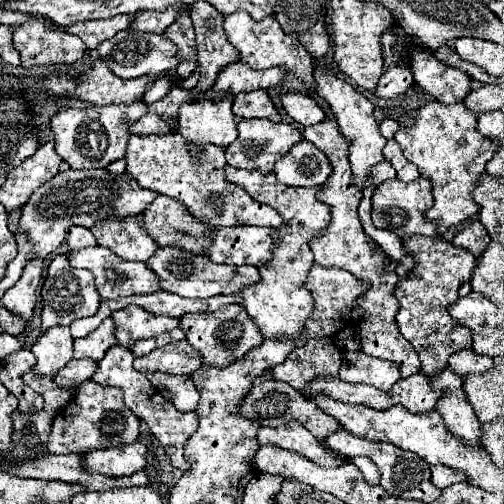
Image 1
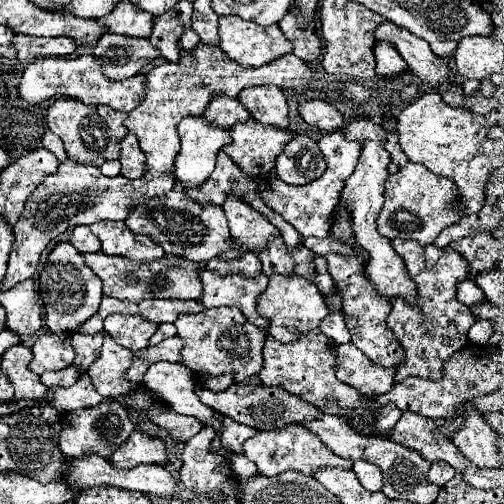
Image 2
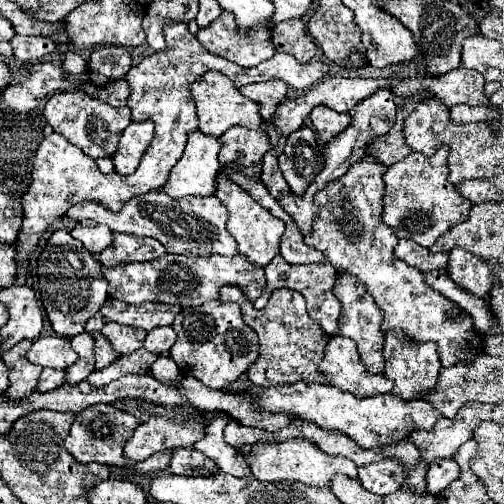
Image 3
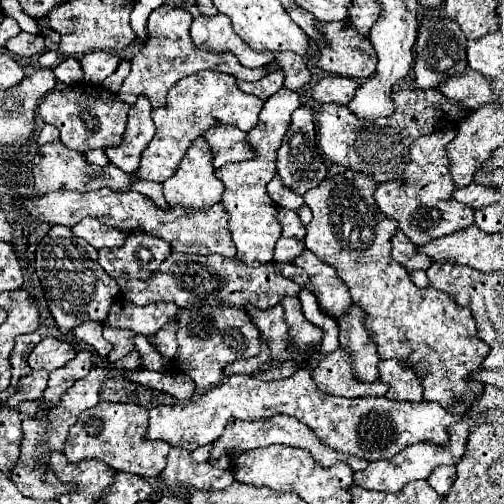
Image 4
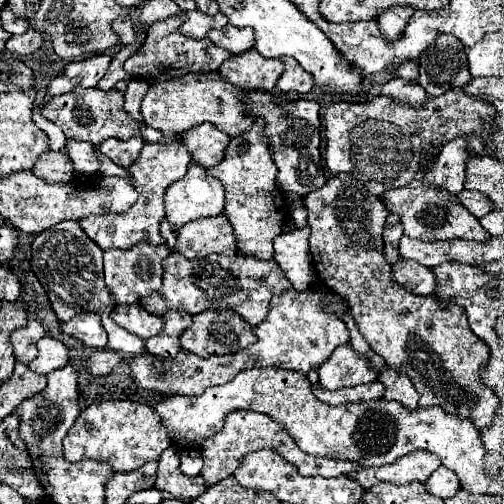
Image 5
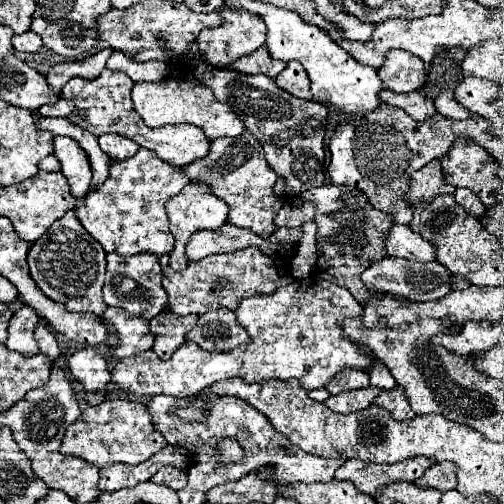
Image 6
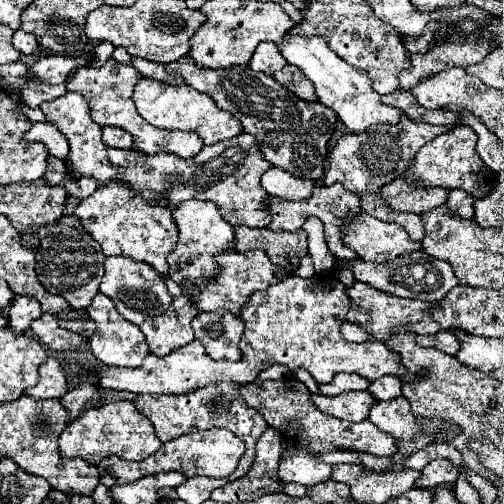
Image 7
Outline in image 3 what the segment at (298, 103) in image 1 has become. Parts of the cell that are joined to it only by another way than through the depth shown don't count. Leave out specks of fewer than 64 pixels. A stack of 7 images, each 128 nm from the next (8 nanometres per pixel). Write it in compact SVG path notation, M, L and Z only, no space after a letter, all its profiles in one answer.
M316 106L310 112L310 122L316 128L318 136L322 138L322 142L328 142L328 140L332 140L332 136L336 136L340 130L344 130L350 124L350 116L340 114L326 106Z

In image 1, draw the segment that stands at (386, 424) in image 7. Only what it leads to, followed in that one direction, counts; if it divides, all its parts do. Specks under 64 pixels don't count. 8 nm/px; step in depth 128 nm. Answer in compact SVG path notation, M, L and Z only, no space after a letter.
M408 236L404 238L404 246L416 258L416 268L410 276L400 278L394 290L394 296L400 302L400 310L396 314L398 328L402 336L414 346L422 362L422 374L432 376L448 366L448 358L462 350L472 348L472 332L462 324L456 324L450 316L446 306L456 302L458 288L472 278L478 258L460 246L454 246L440 236Z

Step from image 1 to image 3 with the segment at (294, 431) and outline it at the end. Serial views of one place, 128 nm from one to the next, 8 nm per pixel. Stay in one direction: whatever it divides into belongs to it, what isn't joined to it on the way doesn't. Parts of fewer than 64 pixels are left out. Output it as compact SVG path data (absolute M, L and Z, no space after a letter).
M292 438L284 442L262 442L262 444L246 444L240 448L242 456L252 466L252 474L260 482L282 482L282 480L298 480L308 486L326 488L334 474L346 474L356 478L356 464L342 456L324 454L314 442L304 438Z

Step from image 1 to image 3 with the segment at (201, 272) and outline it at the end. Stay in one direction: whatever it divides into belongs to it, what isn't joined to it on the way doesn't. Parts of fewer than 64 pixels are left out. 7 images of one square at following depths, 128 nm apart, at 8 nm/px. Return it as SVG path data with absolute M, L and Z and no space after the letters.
M224 286L220 288L218 302L236 302L242 308L244 322L258 332L260 336L260 356L248 368L248 378L256 386L286 386L298 380L324 384L324 376L318 370L318 364L324 358L324 348L330 342L330 336L324 336L320 324L316 324L306 312L306 300L296 290L276 290L264 310L254 310L252 302L244 296L240 288Z

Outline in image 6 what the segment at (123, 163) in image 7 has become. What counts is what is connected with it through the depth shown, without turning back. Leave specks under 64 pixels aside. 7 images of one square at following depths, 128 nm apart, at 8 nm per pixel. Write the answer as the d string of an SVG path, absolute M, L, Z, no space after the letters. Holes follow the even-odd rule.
M60 98L60 100L52 102L52 104L40 106L40 114L48 114L48 116L68 116L68 112L72 112L72 108L74 108L72 100ZM246 130L236 138L218 138L210 144L210 154L192 166L184 166L190 180L204 180L212 186L214 194L222 198L230 208L230 218L234 226L248 228L262 238L270 238L276 230L274 218L284 204L284 196L274 192L278 174L270 168L264 158L260 142Z

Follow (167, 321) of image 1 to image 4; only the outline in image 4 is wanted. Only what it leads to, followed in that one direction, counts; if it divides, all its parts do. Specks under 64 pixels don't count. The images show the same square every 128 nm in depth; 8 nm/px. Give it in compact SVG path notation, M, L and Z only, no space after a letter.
M104 326L104 338L112 344L112 350L108 354L108 362L116 362L124 358L128 352L134 350L134 332L132 330L122 330L122 328L112 328Z

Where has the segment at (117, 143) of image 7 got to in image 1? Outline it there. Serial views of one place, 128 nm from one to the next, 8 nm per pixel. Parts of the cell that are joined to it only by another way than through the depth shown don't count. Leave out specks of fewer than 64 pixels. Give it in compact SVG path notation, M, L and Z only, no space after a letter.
M162 134L162 136L130 136L128 152L126 152L128 168L126 172L138 180L140 186L154 190L158 194L170 196L178 202L182 202L194 218L210 226L212 230L224 228L224 226L270 226L278 228L282 224L280 214L276 214L272 208L252 200L244 188L232 184L224 176L224 150L220 146L208 144L200 152L200 156L190 154L190 144L178 134Z

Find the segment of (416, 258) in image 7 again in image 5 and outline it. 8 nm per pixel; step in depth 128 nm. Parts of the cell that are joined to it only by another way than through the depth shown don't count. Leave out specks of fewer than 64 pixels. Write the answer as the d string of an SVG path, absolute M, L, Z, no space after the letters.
M400 260L392 266L392 278L404 286L406 290L424 296L436 292L436 282L432 276L432 270L426 266L416 264L414 260Z

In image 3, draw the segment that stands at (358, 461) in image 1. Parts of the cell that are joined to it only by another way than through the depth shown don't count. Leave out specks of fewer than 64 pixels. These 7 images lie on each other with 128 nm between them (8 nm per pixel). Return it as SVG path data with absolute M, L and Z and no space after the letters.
M382 460L358 468L358 480L362 482L362 486L378 496L396 492L404 478L406 474L396 460Z

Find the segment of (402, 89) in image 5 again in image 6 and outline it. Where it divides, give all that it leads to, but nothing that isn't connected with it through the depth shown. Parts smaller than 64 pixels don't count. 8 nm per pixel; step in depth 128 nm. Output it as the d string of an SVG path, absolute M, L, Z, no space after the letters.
M382 88L378 92L380 100L390 104L390 106L396 106L396 108L402 108L406 114L410 114L414 120L428 120L436 108L434 108L434 102L422 94L422 90L414 90L414 92L406 92L406 94L398 94L398 92L392 92L388 88Z

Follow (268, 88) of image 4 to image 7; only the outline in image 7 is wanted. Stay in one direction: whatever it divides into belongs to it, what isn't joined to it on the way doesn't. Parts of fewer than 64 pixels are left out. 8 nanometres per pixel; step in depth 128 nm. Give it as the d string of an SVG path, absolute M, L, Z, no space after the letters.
M264 42L256 48L254 56L250 58L250 64L248 64L254 72L264 72L264 74L274 74L278 72L280 68L286 66L286 60L284 56L280 56L280 50L276 48L276 44L272 42Z

